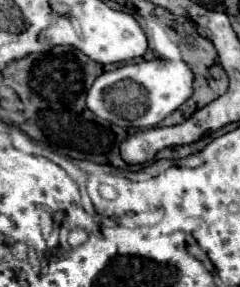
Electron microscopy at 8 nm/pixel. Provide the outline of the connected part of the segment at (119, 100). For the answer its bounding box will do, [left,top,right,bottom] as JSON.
[87,59,193,127]

